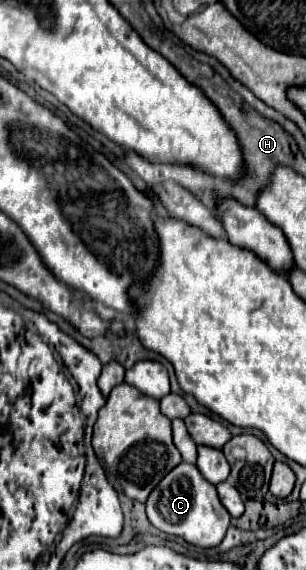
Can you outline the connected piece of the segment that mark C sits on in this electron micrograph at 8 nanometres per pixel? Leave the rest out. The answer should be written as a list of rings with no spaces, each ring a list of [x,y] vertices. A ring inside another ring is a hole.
[[[180,462],[150,492],[146,500],[146,514],[158,530],[170,536],[182,536],[186,542],[200,548],[218,546],[230,526],[230,514],[218,500],[216,486],[210,484],[194,464],[188,462]]]

